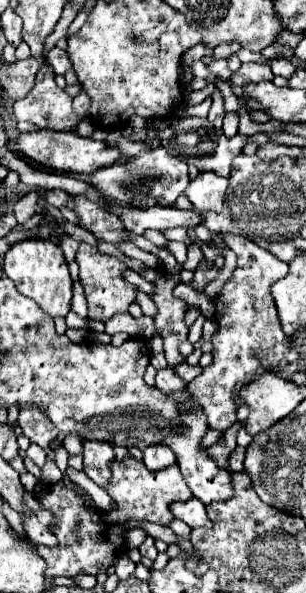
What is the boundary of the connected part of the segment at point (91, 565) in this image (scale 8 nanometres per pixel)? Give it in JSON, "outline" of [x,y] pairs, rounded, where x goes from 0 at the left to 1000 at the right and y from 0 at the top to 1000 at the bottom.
{"outline":[[[415,771],[408,777],[376,777],[363,781],[369,804],[350,818],[350,831],[369,838],[382,855],[356,865],[337,865],[333,882],[324,882],[324,862],[297,865],[278,852],[271,841],[258,841],[232,825],[212,825],[206,815],[173,818],[134,841],[134,855],[173,862],[173,875],[186,879],[180,889],[180,906],[193,909],[186,922],[141,922],[114,919],[114,929],[147,943],[154,973],[252,973],[252,970],[324,970],[337,966],[369,946],[389,922],[402,922],[402,906],[408,895],[428,889],[448,889],[454,879],[493,879],[493,882],[526,882],[552,885],[565,868],[552,852],[565,845],[611,845],[631,838],[624,825],[605,818],[592,794],[578,784],[559,784],[533,794],[487,794],[467,777],[448,777],[435,771]]]}

